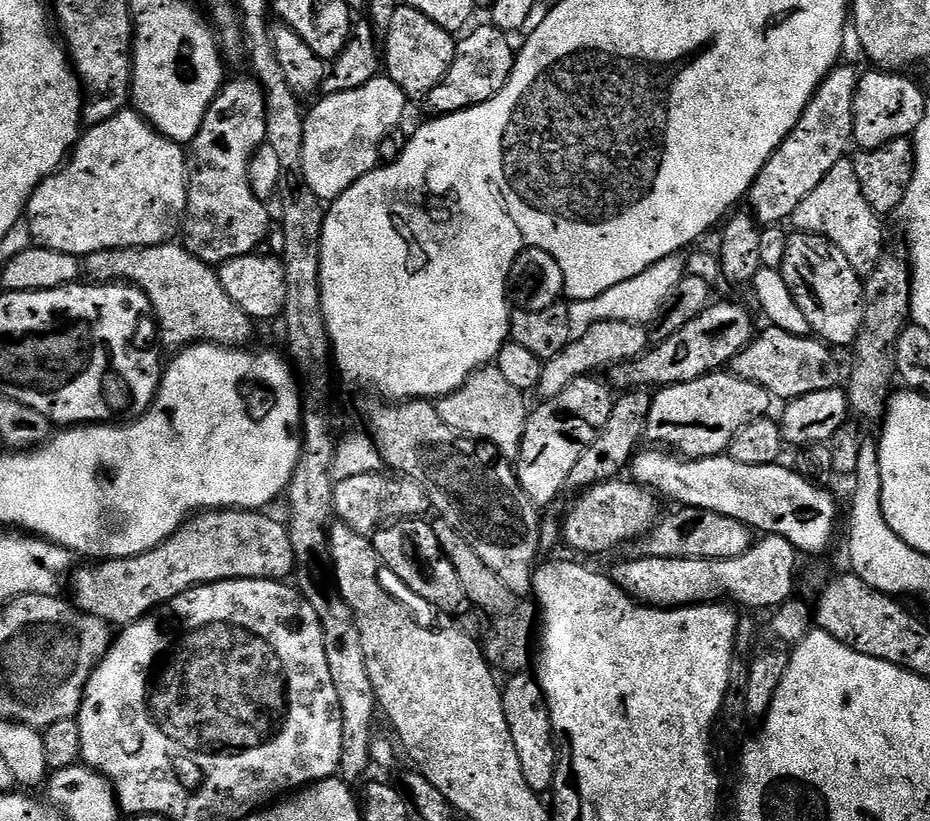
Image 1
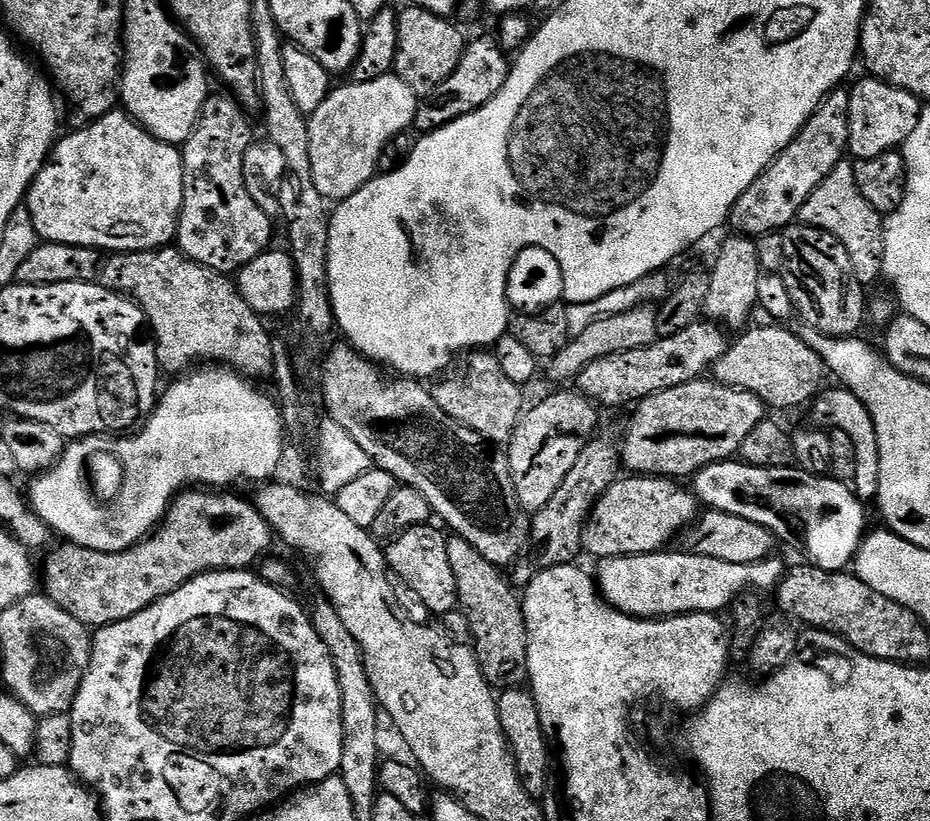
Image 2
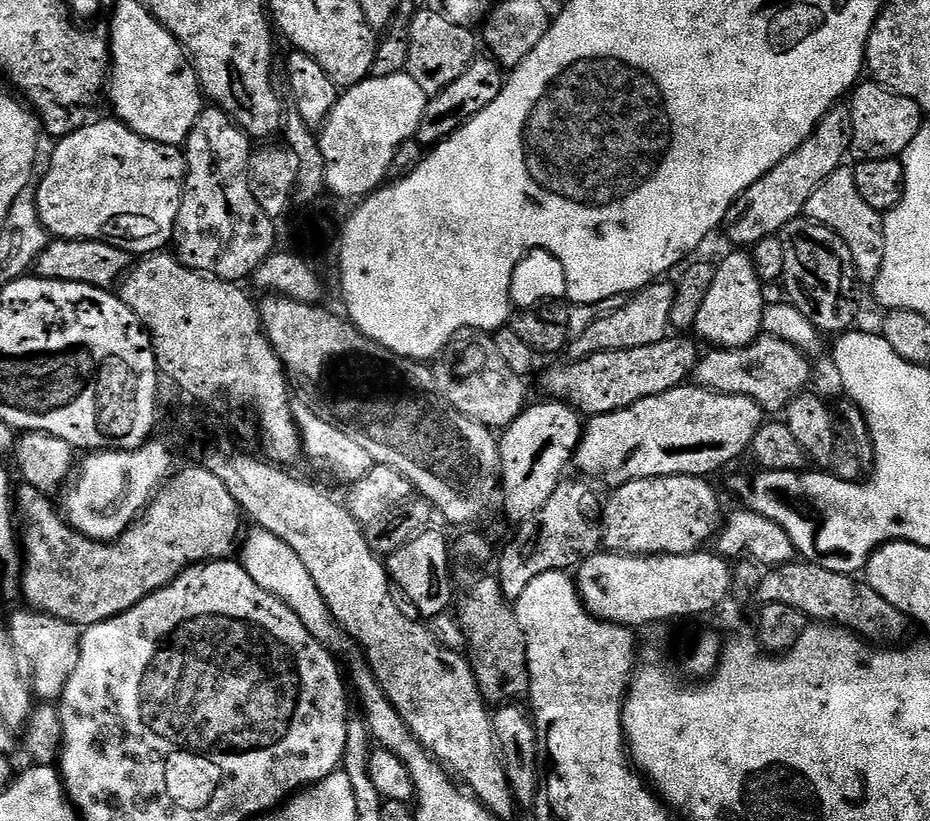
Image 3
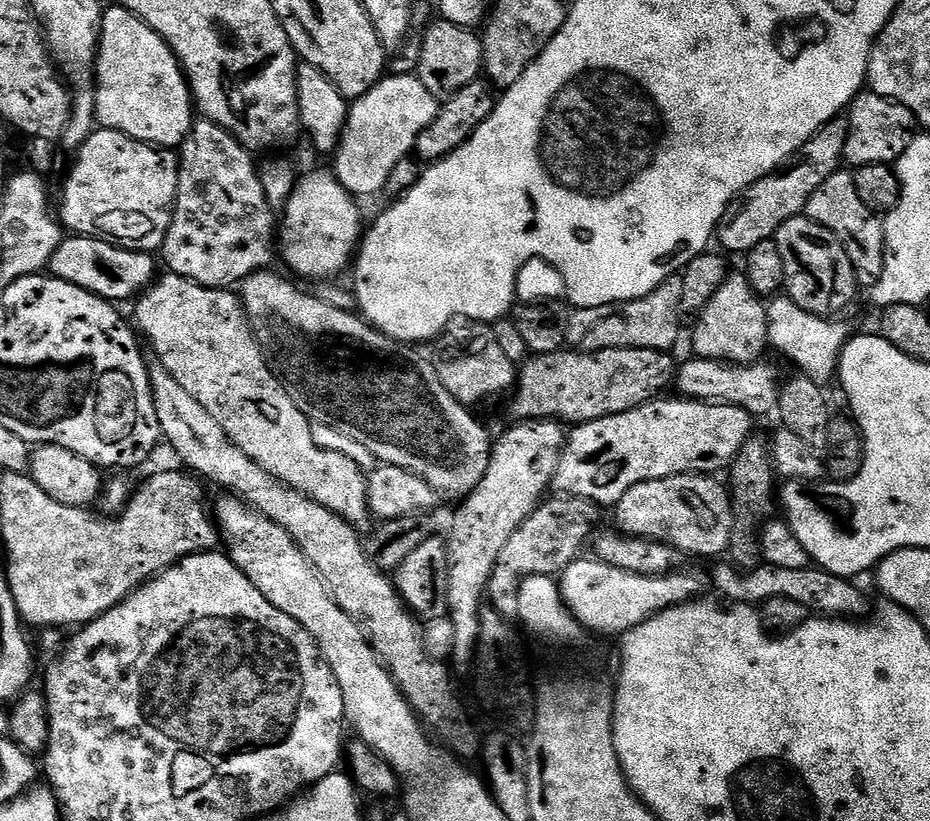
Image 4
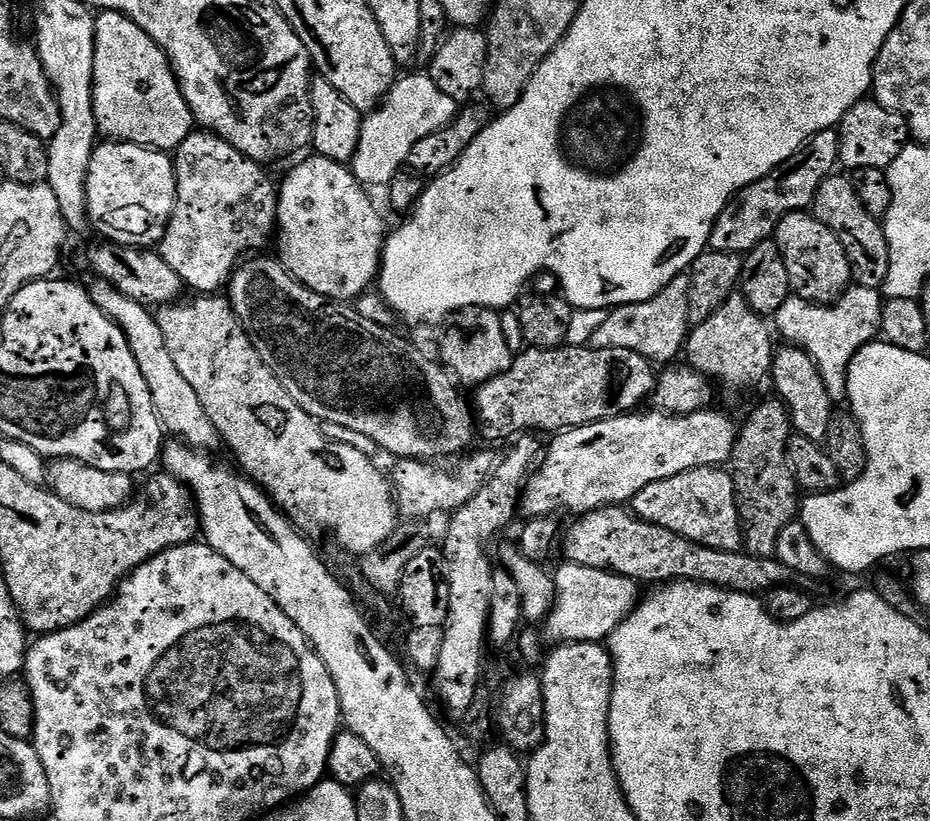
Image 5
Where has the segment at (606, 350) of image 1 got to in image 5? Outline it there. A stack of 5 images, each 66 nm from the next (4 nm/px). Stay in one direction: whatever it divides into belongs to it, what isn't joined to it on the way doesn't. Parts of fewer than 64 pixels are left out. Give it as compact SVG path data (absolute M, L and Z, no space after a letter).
M687 275L674 277L668 285L654 298L646 302L623 304L609 311L605 324L594 333L591 347L594 348L621 348L634 350L634 354L642 354L642 358L664 366L675 361L676 356L685 351L686 341L690 331L688 318L688 289L690 280Z

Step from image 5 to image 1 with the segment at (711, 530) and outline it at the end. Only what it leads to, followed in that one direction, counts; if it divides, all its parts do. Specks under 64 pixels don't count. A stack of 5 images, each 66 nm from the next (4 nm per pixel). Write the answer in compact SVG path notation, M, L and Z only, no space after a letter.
M628 478L595 484L577 496L580 497L573 502L572 509L562 516L562 540L574 551L585 552L588 556L608 552L619 544L627 545L633 540L639 540L644 533L651 530L658 519L657 497Z

